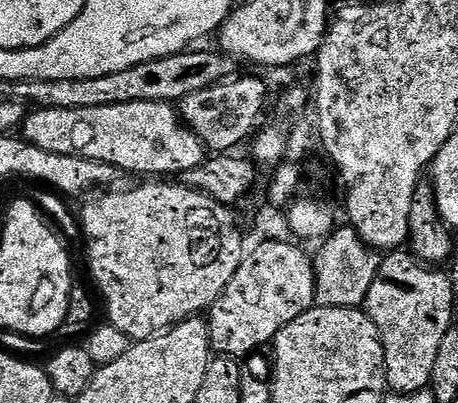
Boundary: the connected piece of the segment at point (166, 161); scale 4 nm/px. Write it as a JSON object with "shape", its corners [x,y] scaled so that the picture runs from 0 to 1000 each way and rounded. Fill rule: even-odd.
{"shape":[[[271,253],[253,263],[205,263],[183,273],[85,268],[68,275],[48,300],[44,337],[87,372],[242,407],[260,429],[295,427],[297,434],[310,437],[301,442],[389,442],[428,422],[454,395],[450,360],[413,313],[397,305],[391,270],[380,258],[358,253]]]}

